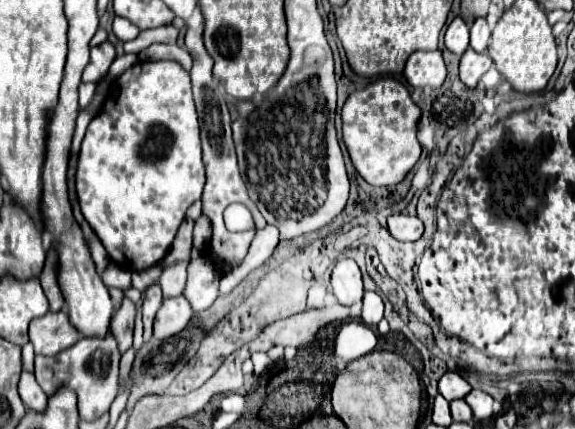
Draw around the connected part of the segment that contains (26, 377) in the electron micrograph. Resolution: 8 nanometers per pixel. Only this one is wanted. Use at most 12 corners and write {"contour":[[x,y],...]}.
{"contour":[[22,371],[18,393],[26,407],[42,411],[46,393],[30,371]]}

